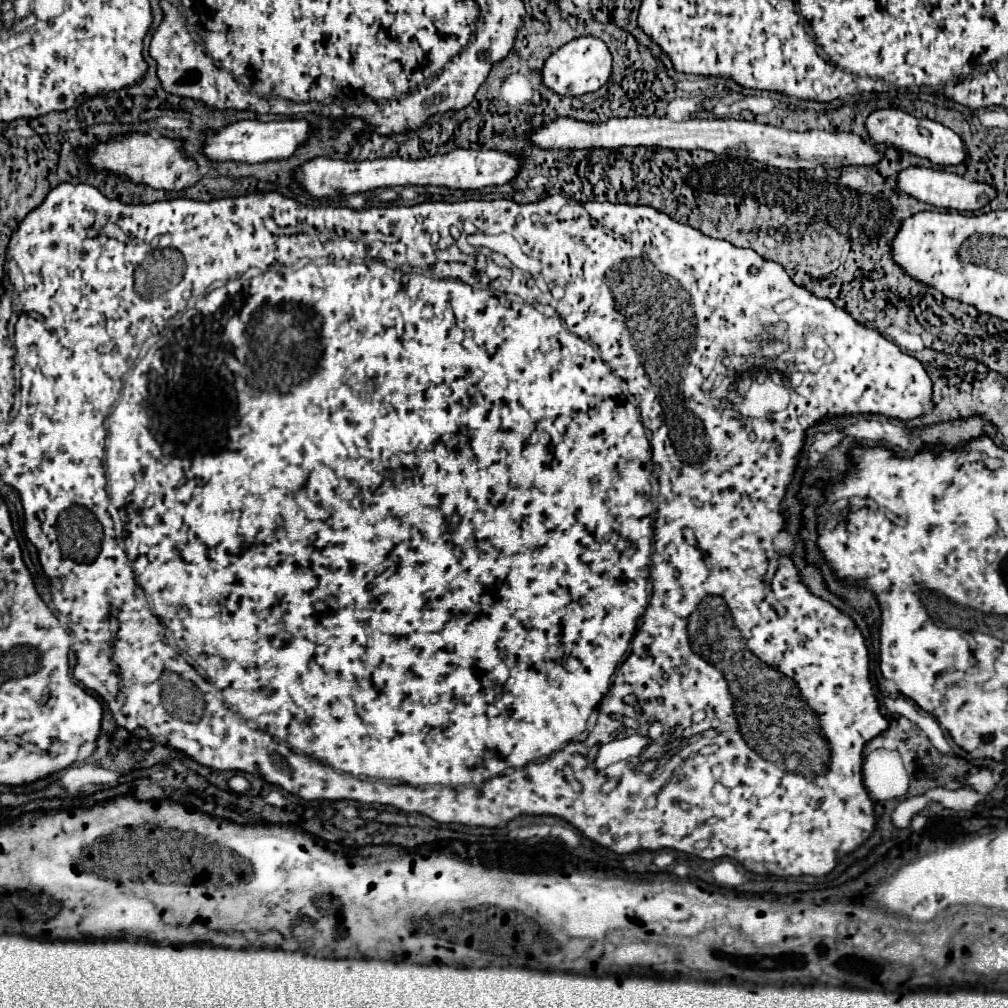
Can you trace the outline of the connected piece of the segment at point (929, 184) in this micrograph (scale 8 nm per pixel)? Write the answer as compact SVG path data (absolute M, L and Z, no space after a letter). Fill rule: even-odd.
M927 167L903 169L899 173L899 177L897 177L897 191L903 191L903 193L907 193L907 195L923 201L923 203L933 205L933 207L955 209L955 211L977 211L977 209L983 209L997 195L995 187L989 185L989 183L967 179L963 175L941 171L941 169L927 169Z

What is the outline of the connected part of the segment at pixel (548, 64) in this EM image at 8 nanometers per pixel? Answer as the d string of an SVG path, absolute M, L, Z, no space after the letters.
M577 37L549 55L543 63L543 85L557 95L585 95L603 87L611 73L611 53L597 37Z

